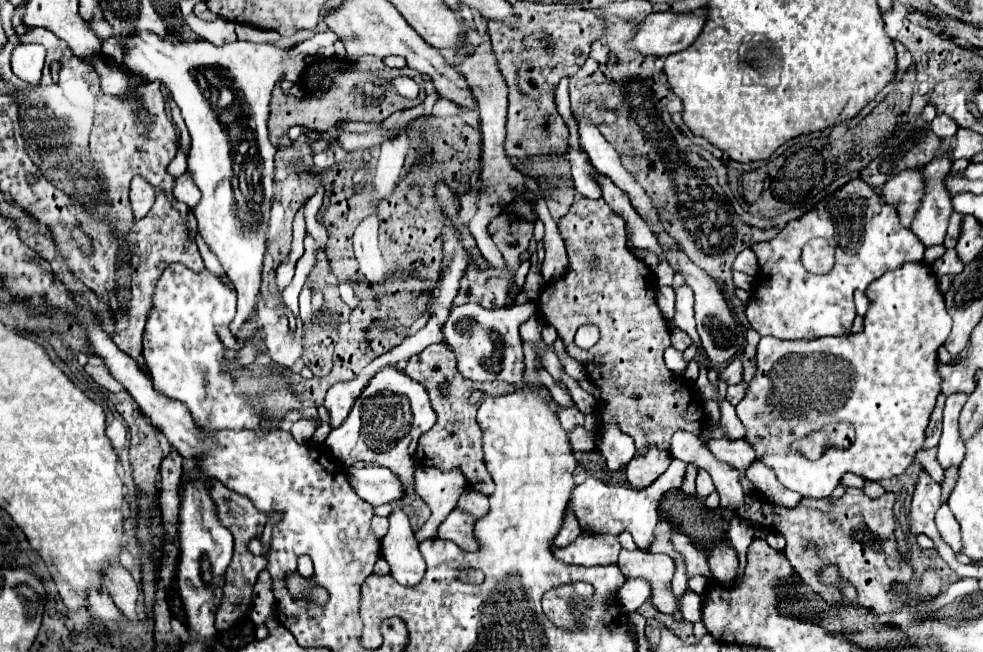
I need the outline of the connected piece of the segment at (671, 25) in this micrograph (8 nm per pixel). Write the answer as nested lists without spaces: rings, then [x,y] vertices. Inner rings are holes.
[[[656,12],[646,16],[636,34],[626,42],[644,56],[668,56],[688,48],[704,26],[704,16]]]

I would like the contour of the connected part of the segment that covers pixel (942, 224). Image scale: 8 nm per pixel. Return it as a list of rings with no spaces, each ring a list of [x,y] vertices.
[[[934,158],[930,164],[922,168],[924,192],[910,230],[920,238],[920,242],[926,248],[942,244],[946,236],[952,204],[944,182],[950,164],[950,158]]]

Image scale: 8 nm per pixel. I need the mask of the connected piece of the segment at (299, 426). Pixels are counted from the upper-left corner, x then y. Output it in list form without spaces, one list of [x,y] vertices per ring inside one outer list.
[[[300,418],[298,422],[292,424],[290,434],[294,436],[294,440],[298,444],[308,444],[312,434],[316,432],[316,428],[318,428],[318,420],[316,418]]]

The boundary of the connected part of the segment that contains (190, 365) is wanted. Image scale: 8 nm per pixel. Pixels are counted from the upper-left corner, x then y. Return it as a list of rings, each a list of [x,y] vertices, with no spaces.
[[[182,264],[168,266],[156,284],[154,308],[142,340],[142,354],[154,388],[182,402],[198,428],[206,434],[226,428],[258,428],[260,414],[248,402],[248,396],[238,392],[236,380],[224,372],[226,346],[216,334],[218,326],[230,326],[236,314],[236,292],[208,270],[192,272]]]

